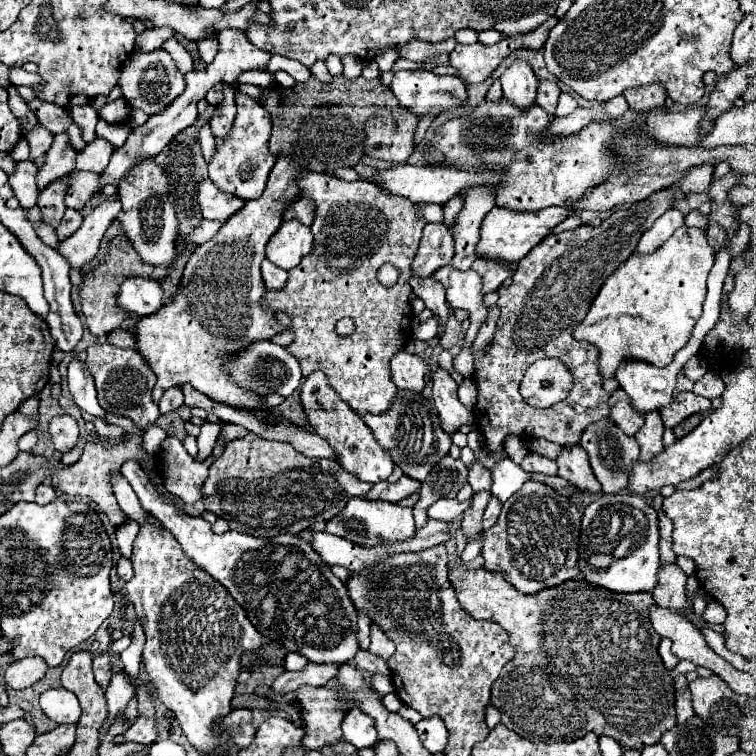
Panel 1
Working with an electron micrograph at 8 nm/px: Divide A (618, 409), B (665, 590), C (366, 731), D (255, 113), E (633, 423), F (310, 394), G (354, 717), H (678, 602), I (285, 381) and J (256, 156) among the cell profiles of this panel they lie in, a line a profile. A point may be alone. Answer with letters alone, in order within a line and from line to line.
A E
B H
C G
D J
F
I

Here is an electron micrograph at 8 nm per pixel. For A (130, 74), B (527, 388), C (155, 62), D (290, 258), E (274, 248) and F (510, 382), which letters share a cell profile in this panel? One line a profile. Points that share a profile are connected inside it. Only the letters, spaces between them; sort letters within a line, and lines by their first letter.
A C
B
D E
F

